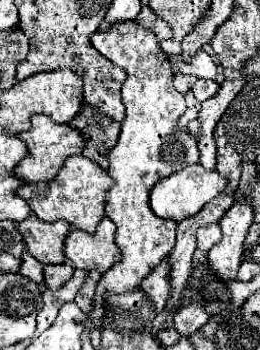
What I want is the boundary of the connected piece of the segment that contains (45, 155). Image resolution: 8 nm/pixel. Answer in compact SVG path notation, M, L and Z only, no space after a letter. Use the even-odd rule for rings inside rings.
M34 115L30 131L20 133L20 139L28 147L28 157L16 167L16 175L20 175L28 183L52 181L58 175L58 171L62 169L62 165L64 165L64 161L68 157L78 155L78 153L84 151L84 137L82 137L82 133L78 129L74 131L74 127L70 127L70 125L54 123L46 115Z

